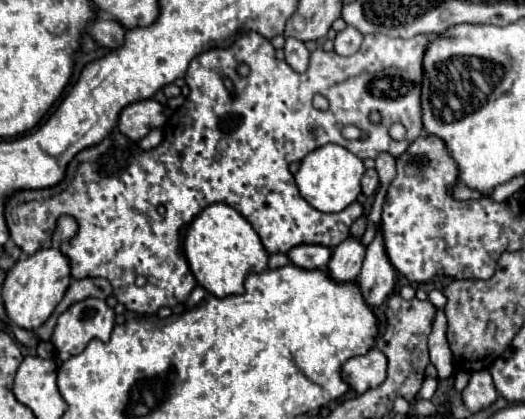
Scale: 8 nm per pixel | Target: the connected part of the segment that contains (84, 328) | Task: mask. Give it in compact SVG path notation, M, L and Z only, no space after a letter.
M87 298L87 300L75 302L69 310L65 310L65 312L57 318L57 324L55 324L51 342L53 342L53 346L55 346L57 356L59 356L61 360L69 360L71 356L81 354L81 350L85 350L85 346L87 346L93 338L99 338L99 340L103 340L103 342L109 342L109 336L111 336L113 326L115 326L115 312L113 312L113 308L109 308L105 300Z

